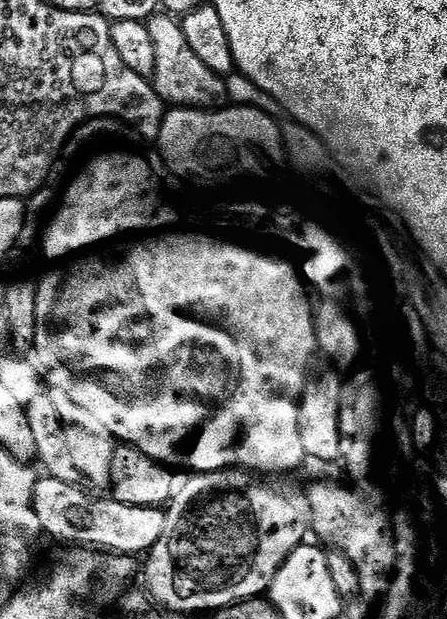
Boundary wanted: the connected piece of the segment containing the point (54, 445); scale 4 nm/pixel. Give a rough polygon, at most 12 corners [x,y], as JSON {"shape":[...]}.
{"shape":[[69,394],[26,405],[46,475],[106,489],[116,441]]}

